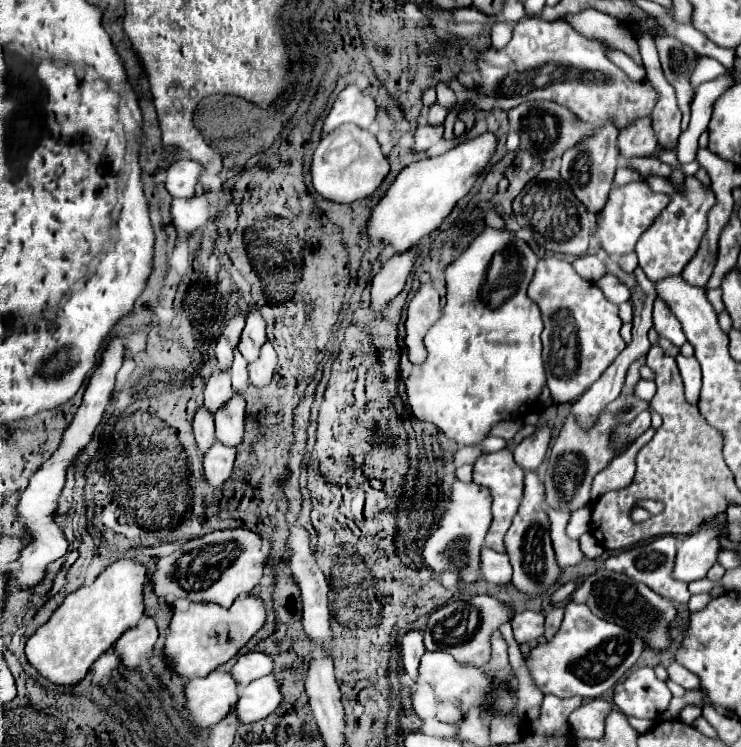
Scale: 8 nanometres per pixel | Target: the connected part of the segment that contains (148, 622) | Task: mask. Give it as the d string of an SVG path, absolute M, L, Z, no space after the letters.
M142 616L134 628L128 628L114 646L124 668L138 668L142 654L150 654L158 640L158 628L152 616Z

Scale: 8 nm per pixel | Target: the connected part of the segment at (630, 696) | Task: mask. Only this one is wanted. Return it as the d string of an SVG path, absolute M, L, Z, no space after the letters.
M638 668L630 672L630 676L614 688L614 706L622 714L636 718L654 720L668 708L670 698L672 692L656 678L652 668Z

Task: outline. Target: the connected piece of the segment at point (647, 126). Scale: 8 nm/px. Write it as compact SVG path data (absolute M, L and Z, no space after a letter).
M640 118L632 126L620 130L618 150L620 158L624 160L632 156L650 156L654 152L652 144L656 144L656 134L652 132L652 124L648 118Z

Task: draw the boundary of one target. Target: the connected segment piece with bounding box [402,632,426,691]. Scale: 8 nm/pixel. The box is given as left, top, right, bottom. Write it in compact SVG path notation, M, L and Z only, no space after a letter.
M408 632L408 634L404 634L404 638L402 638L402 662L404 662L406 674L414 682L412 687L407 687L410 691L415 690L418 664L420 664L420 656L424 652L426 652L426 648L424 648L424 640L422 640L420 632Z

